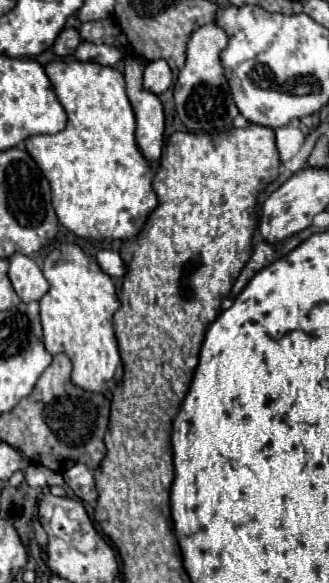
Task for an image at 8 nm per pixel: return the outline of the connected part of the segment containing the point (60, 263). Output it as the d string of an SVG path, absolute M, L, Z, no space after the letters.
M63 244L55 248L43 264L43 274L47 282L51 284L49 292L41 298L41 324L43 324L43 342L49 354L67 354L73 362L71 382L75 386L81 386L85 392L107 392L109 388L115 388L117 382L123 376L123 364L117 348L117 340L113 334L113 314L119 308L119 300L115 294L113 280L101 272L95 258L89 258L79 246L75 244Z

